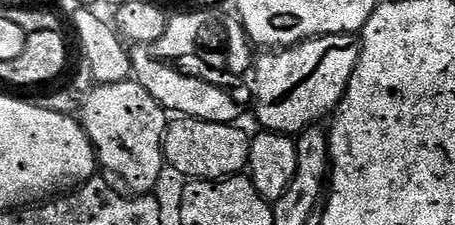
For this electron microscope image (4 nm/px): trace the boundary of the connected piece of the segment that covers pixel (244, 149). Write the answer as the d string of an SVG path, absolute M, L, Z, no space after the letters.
M176 117L168 125L167 135L163 137L163 156L168 167L171 166L187 180L222 180L242 175L251 160L251 138L238 125L230 122L206 122L200 118Z

